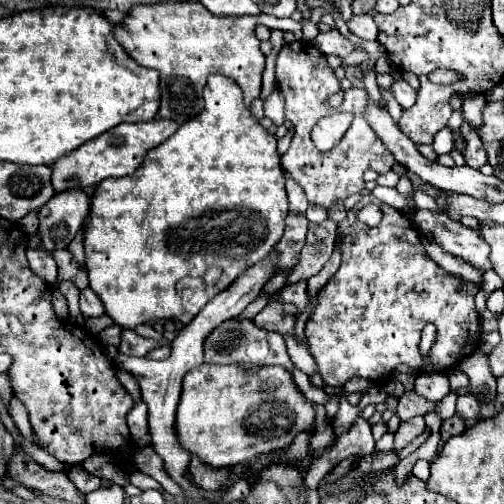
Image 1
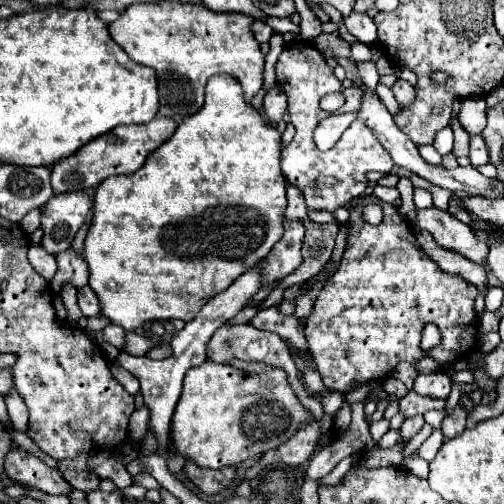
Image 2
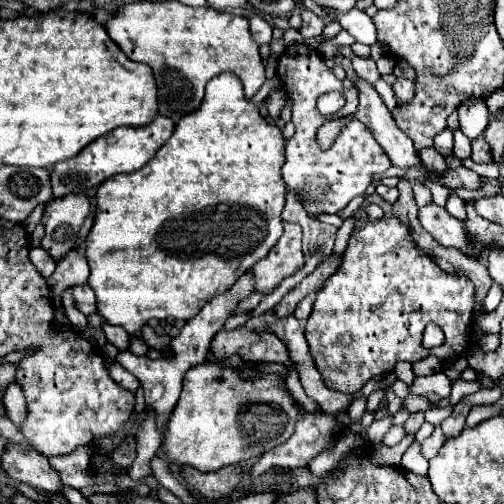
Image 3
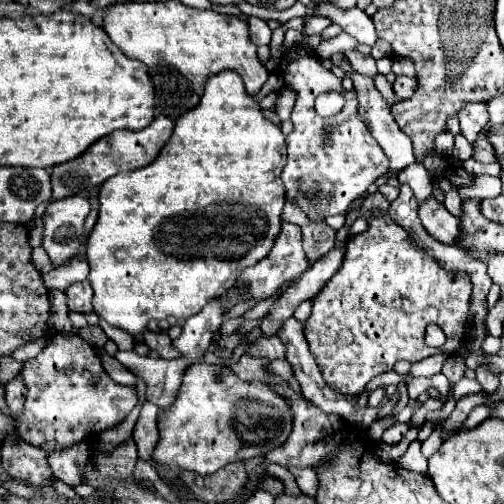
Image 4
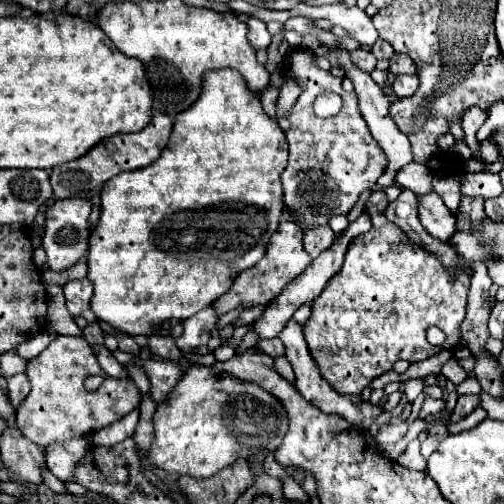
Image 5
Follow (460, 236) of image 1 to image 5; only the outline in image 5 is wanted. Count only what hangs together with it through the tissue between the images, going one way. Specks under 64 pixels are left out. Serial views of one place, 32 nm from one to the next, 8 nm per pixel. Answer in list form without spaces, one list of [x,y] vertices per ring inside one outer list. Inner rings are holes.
[[[430,192],[418,198],[418,216],[422,226],[438,240],[450,242],[456,234],[456,216],[444,206],[442,198],[436,192]]]

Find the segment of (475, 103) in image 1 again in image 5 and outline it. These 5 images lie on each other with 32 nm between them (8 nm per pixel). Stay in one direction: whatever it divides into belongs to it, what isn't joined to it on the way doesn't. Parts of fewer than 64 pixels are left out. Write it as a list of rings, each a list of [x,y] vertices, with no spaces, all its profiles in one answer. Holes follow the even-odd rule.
[[[480,106],[466,108],[466,112],[460,118],[460,124],[462,124],[462,130],[464,130],[465,134],[465,141],[472,151],[472,158],[477,160],[480,160],[480,153],[476,133],[478,132],[478,128],[486,122],[486,118],[488,118],[488,114]]]

